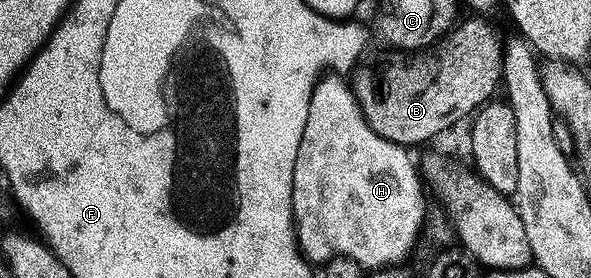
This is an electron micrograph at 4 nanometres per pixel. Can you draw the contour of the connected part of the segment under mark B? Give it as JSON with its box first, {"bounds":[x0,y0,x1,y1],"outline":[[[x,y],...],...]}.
{"bounds":[350,16,505,148],"outline":[[[468,16],[464,23],[461,21],[435,47],[436,54],[420,52],[415,56],[396,56],[385,66],[377,70],[355,71],[350,85],[356,93],[358,104],[364,113],[364,119],[386,140],[405,148],[413,148],[419,142],[428,142],[431,138],[439,136],[443,130],[448,130],[459,118],[471,119],[476,111],[493,97],[492,94],[501,85],[504,76],[504,43],[505,39],[488,23],[484,16]]]}

